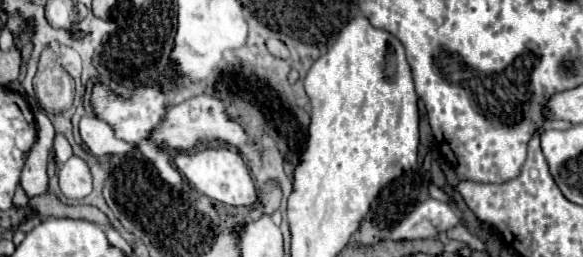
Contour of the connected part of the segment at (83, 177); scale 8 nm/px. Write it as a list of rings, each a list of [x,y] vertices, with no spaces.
[[[71,157],[59,167],[59,187],[69,199],[83,199],[91,193],[91,173],[83,159]]]

